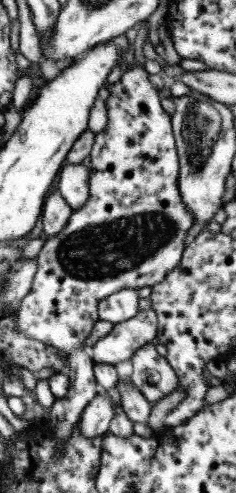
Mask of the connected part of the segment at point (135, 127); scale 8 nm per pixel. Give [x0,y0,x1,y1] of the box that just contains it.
[17,58,194,453]

